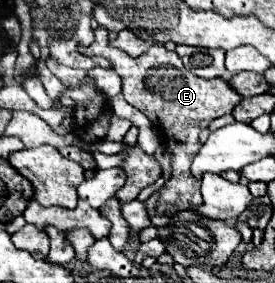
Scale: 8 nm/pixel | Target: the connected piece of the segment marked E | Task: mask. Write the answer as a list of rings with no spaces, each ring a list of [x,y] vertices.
[[[103,26],[97,28],[95,42],[89,48],[81,46],[79,50],[83,50],[83,54],[87,56],[103,56],[111,60],[113,70],[123,80],[123,98],[153,122],[153,126],[159,130],[159,136],[163,130],[161,142],[171,154],[171,178],[159,190],[159,204],[169,206],[165,216],[173,216],[179,210],[193,210],[201,206],[201,178],[195,178],[191,174],[191,160],[201,148],[199,132],[205,130],[215,118],[231,114],[231,110],[241,102],[241,96],[223,78],[205,80],[191,74],[183,66],[181,58],[175,52],[167,52],[163,46],[151,44],[151,48],[143,56],[129,58],[123,50],[109,46],[107,30]]]

